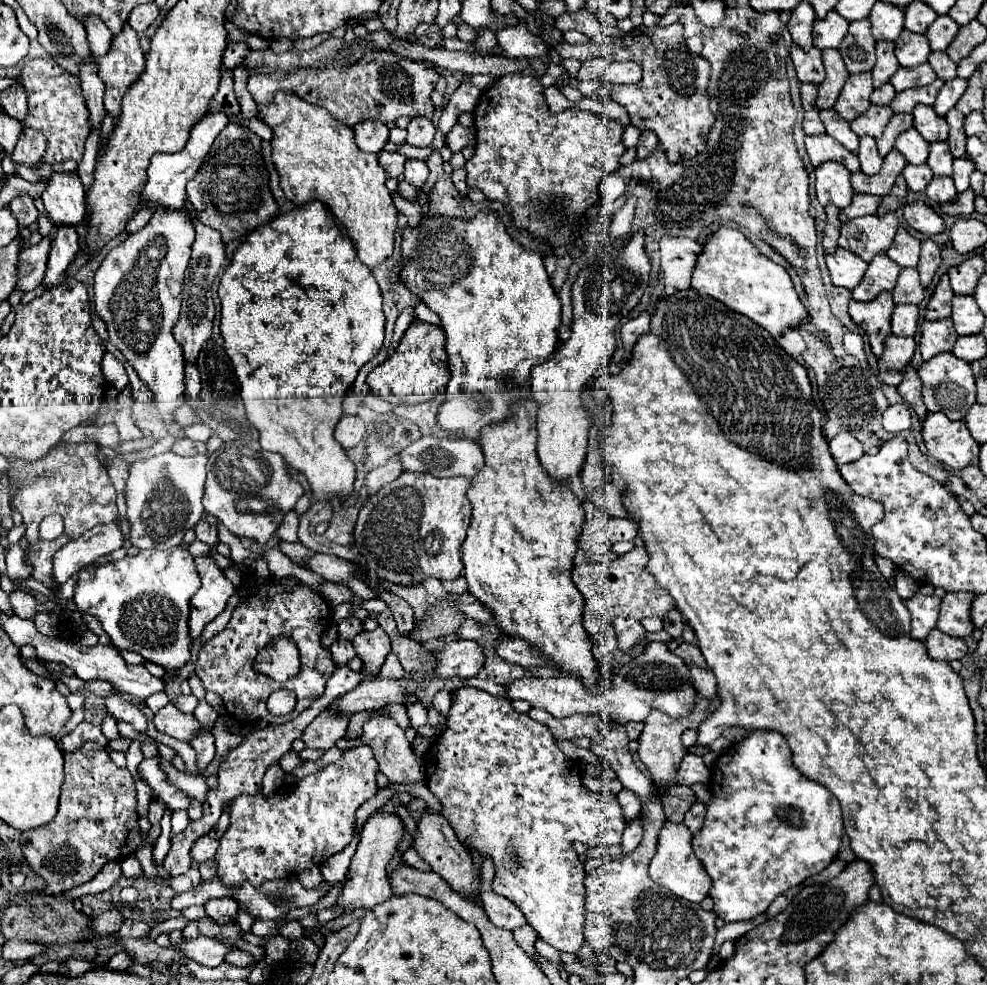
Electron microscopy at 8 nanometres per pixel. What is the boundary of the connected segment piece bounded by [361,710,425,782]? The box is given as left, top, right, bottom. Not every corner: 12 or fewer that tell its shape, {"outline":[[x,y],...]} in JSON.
{"outline":[[373,710],[363,724],[379,770],[391,782],[425,780],[415,756],[389,714]]}

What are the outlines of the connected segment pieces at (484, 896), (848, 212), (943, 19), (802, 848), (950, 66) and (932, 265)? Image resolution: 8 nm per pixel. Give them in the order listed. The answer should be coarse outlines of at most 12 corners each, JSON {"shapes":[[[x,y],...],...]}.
{"shapes":[[[481,884],[479,898],[489,920],[515,930],[527,920],[507,898]],[[855,194],[853,202],[839,212],[841,222],[875,214],[879,196]],[[939,16],[927,28],[931,50],[947,50],[959,26]],[[757,730],[711,768],[693,852],[751,920],[825,870],[839,800]],[[931,52],[927,62],[941,80],[957,76],[957,64],[945,52]],[[933,240],[921,242],[919,274],[929,286],[941,256]]]}

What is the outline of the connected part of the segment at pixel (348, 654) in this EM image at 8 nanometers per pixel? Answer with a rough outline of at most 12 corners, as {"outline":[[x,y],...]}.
{"outline":[[339,638],[331,644],[335,664],[347,664],[353,656],[353,644]]}

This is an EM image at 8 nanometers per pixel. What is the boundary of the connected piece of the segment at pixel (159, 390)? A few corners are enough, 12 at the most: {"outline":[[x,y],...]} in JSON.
{"outline":[[157,206],[95,274],[109,340],[169,424],[195,226]]}

